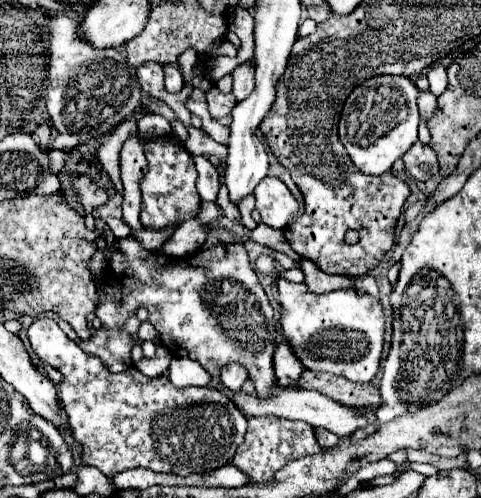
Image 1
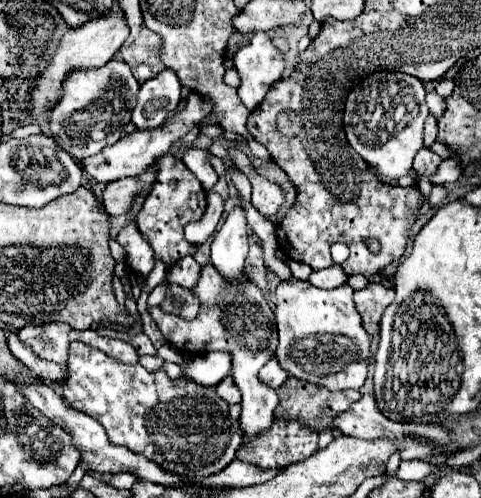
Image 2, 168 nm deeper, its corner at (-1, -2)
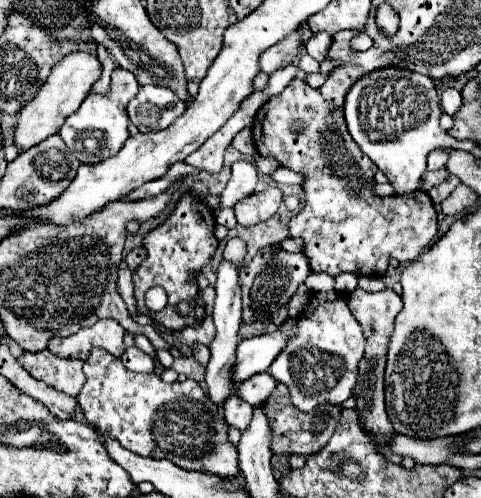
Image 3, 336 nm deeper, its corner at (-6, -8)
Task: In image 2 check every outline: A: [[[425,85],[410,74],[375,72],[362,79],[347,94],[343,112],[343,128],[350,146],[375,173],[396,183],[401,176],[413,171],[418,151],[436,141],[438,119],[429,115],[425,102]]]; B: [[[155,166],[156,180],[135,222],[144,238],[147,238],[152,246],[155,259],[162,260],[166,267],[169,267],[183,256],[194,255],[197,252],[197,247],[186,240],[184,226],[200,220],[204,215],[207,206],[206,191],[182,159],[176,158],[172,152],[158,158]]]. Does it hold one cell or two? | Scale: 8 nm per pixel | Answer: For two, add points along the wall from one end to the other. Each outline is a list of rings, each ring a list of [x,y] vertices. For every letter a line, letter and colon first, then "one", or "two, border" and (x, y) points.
A: two, border (428, 114), (422, 127), (422, 142), (424, 146)
B: one

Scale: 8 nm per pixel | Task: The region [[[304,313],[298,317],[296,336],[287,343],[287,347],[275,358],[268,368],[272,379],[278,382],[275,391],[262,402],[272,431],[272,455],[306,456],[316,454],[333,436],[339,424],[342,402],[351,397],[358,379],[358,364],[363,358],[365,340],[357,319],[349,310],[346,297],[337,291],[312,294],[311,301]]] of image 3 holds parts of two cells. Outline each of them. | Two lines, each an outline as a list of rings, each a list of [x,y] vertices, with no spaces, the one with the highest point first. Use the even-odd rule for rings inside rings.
[[[337,291],[312,294],[306,307],[298,317],[296,336],[287,343],[268,371],[272,379],[287,386],[295,408],[312,412],[322,404],[341,405],[353,395],[366,342],[344,295]]]
[[[277,383],[275,391],[262,402],[265,414],[272,431],[271,453],[272,455],[306,456],[316,454],[323,448],[333,436],[335,428],[339,424],[342,406],[333,404],[322,404],[314,408],[312,412],[301,412],[291,404],[289,390],[282,383]]]

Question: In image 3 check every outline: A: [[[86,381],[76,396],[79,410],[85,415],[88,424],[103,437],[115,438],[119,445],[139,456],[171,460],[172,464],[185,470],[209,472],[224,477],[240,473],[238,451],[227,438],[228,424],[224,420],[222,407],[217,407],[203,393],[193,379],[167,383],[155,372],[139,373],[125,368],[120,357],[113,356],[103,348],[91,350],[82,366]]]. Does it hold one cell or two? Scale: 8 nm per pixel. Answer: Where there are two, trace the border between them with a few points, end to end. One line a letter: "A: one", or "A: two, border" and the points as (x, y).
A: one

